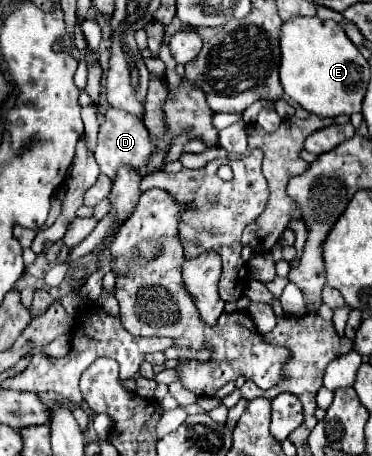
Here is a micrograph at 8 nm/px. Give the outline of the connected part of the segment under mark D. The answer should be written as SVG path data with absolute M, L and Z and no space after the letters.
M107 109L107 113L101 119L101 125L99 125L97 147L95 147L95 159L97 159L101 173L105 173L107 177L113 179L115 171L121 165L135 165L137 169L143 169L147 165L147 159L151 157L153 149L155 147L149 143L147 129L141 119L137 119L135 115L131 115L127 111L121 111L121 109Z

